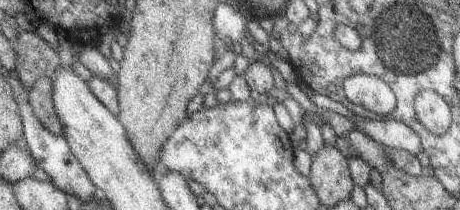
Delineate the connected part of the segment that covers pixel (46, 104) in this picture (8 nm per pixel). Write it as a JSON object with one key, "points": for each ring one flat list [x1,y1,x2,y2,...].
{"points":[[41,77,29,89,29,104,32,106,33,114,40,123,52,133,63,135,63,125,58,119,53,104,53,85,49,77]]}

